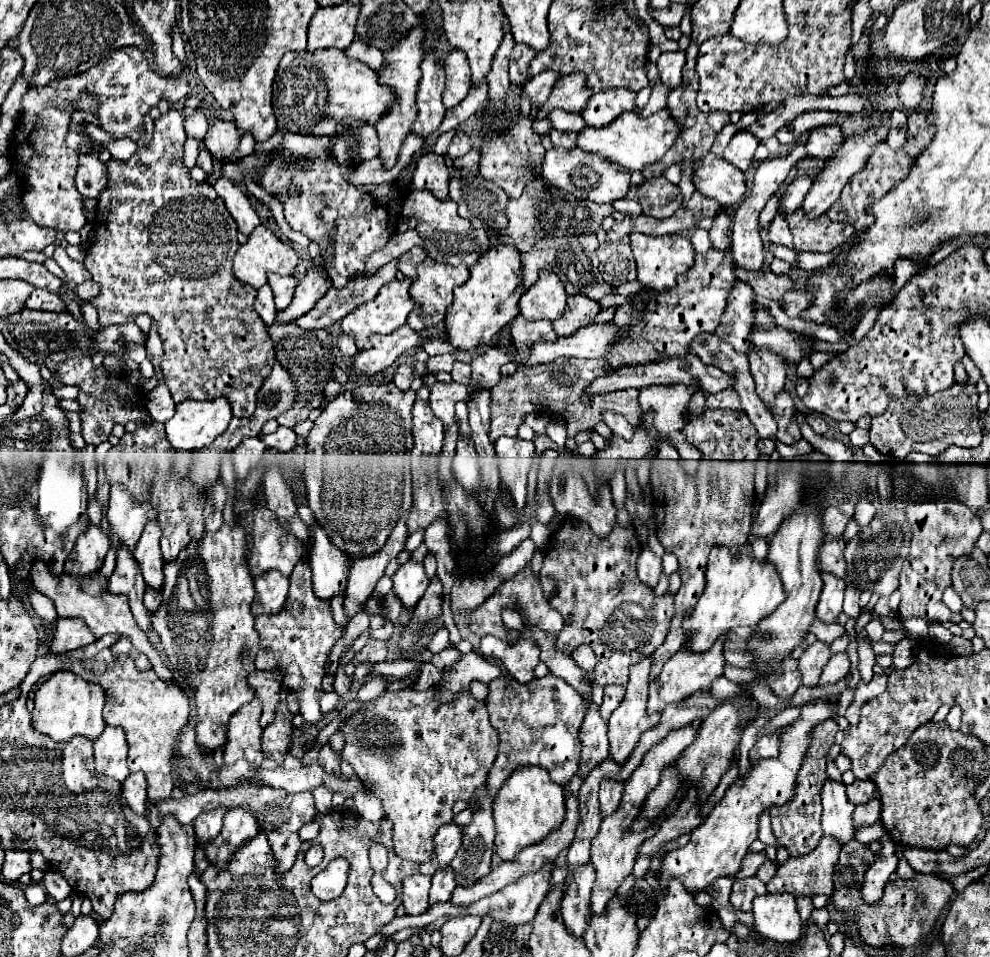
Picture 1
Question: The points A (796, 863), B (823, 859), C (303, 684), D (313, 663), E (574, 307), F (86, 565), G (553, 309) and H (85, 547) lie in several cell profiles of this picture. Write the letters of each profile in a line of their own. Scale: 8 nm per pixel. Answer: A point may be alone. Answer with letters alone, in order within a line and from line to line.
A B
C D
E
F H
G

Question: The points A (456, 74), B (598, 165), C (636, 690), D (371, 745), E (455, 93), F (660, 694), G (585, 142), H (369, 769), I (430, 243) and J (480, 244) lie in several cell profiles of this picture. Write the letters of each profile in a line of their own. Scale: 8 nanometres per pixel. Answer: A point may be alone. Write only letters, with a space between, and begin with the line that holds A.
A E
B
C
D H
F
G
I J

